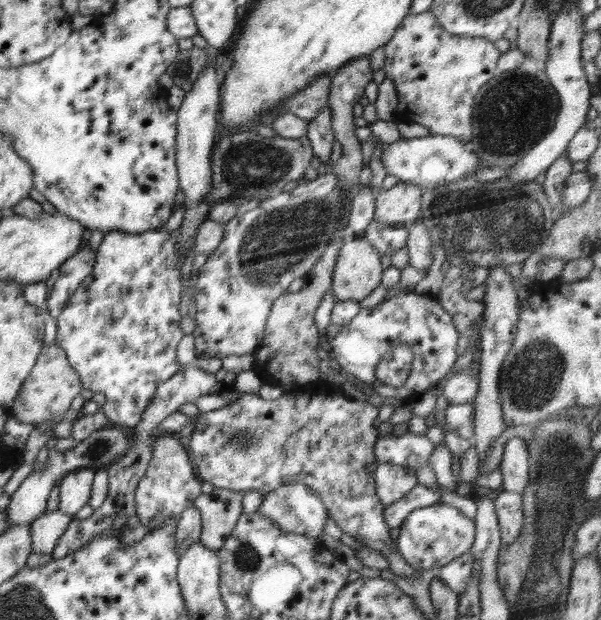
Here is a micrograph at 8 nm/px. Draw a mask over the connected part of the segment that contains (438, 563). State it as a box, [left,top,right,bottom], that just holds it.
[397,504,475,571]

